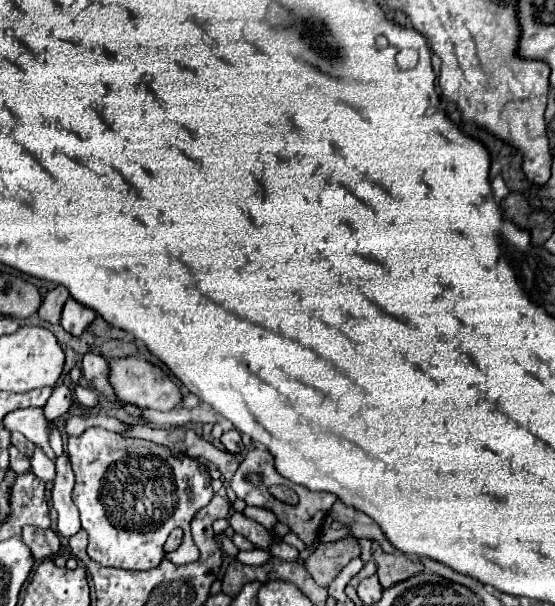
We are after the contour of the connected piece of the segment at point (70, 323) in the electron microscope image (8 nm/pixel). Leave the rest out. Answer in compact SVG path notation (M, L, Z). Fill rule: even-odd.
M70 298L70 300L64 304L60 324L62 324L62 328L64 328L68 334L80 336L94 318L96 318L96 312L94 312L94 310L86 308L86 306L82 306L82 304L78 304L76 300Z

